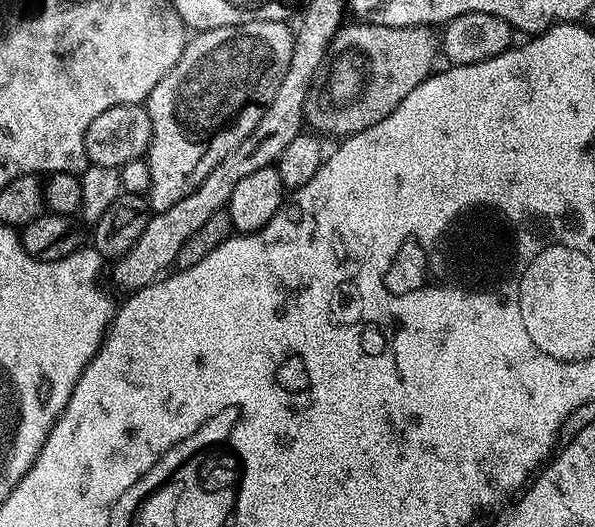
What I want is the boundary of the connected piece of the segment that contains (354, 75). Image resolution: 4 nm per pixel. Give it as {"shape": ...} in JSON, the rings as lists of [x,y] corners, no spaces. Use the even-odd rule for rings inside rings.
{"shape":[[[353,23],[339,28],[332,38],[324,71],[306,97],[305,123],[326,138],[354,136],[388,118],[420,82],[431,76],[436,68],[434,59],[440,56],[440,36],[434,28]]]}

